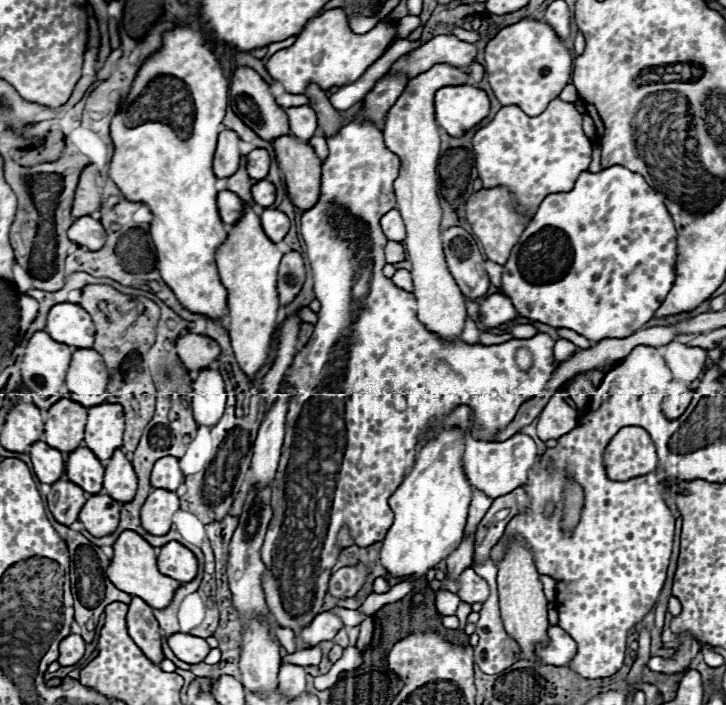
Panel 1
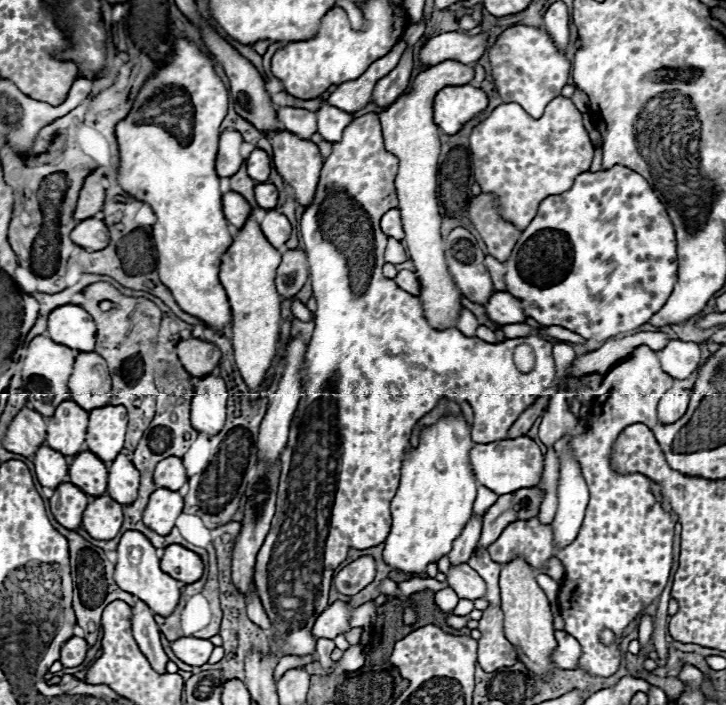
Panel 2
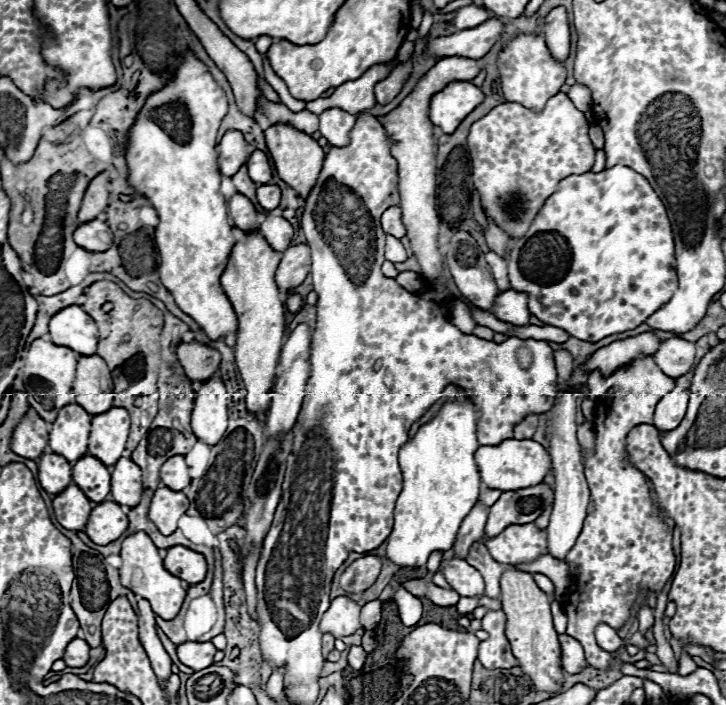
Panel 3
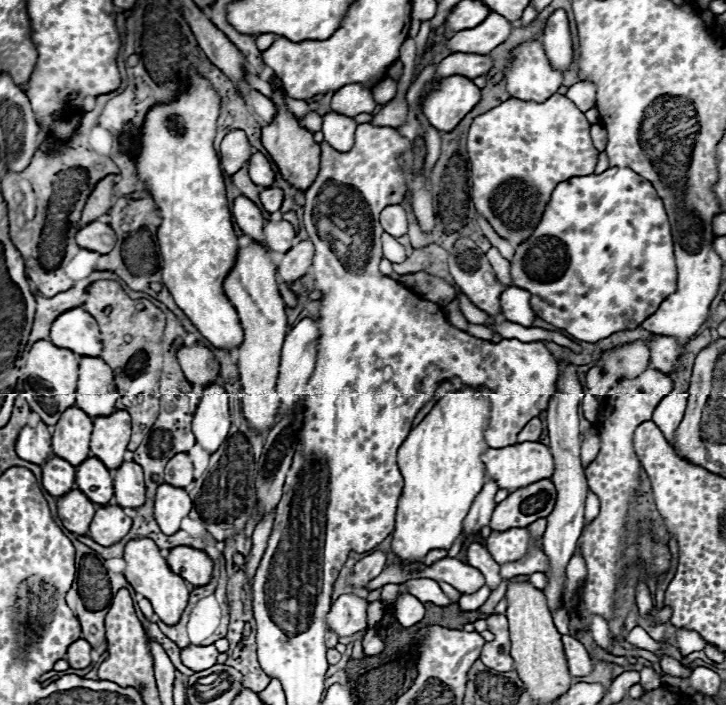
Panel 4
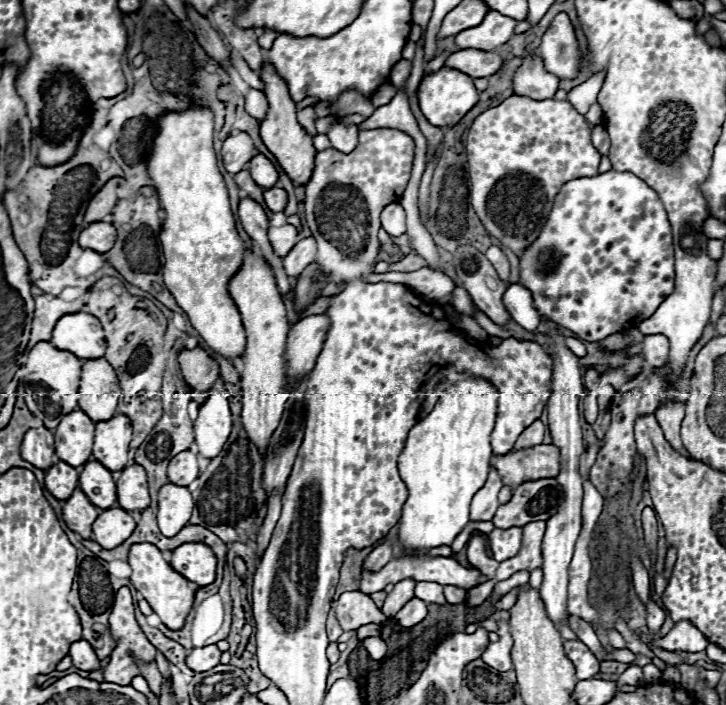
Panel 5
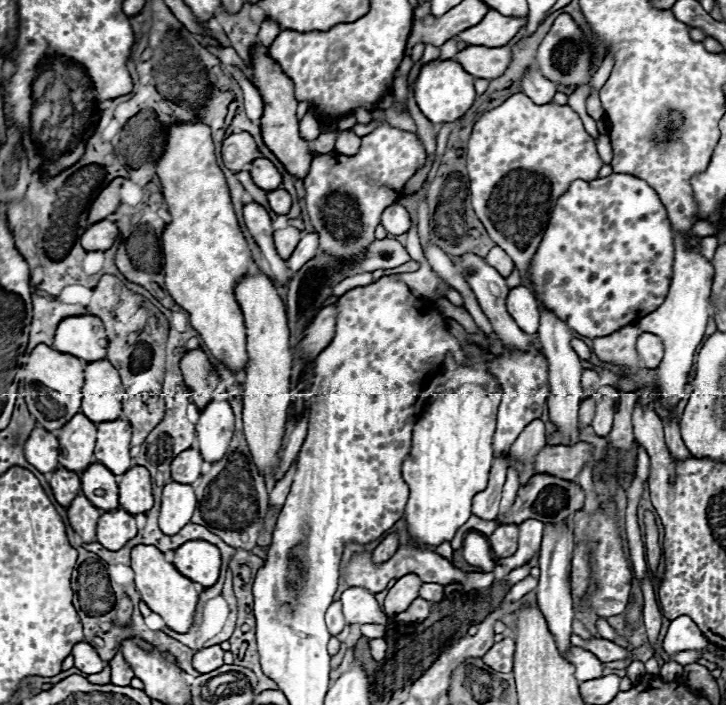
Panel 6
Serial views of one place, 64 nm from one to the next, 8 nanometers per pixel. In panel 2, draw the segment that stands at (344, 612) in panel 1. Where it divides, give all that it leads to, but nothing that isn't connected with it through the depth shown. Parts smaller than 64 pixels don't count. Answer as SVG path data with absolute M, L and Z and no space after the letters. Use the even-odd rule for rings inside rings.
M366 602L362 606L358 606L352 614L352 626L354 628L364 628L364 626L372 626L376 622L376 604L374 602Z

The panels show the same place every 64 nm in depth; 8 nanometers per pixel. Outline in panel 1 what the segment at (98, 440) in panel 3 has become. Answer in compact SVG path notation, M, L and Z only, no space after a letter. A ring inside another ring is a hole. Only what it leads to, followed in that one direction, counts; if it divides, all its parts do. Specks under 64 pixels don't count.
M100 404L88 410L88 424L84 444L100 460L112 458L122 446L124 434L124 408L120 404Z

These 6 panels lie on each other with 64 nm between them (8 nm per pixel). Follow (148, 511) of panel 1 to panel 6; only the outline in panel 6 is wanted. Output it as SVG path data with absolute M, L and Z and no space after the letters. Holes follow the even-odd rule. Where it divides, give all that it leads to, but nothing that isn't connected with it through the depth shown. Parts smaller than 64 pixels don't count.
M170 482L164 486L162 492L162 510L160 510L160 528L164 534L176 534L186 524L196 510L196 494L190 484Z

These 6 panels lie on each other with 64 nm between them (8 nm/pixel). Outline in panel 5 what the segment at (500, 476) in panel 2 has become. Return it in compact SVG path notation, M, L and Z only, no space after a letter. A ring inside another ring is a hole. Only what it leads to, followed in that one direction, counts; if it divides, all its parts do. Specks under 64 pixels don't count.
M540 444L534 448L492 456L490 464L500 472L502 482L520 486L528 480L556 478L560 474L560 450L554 444Z

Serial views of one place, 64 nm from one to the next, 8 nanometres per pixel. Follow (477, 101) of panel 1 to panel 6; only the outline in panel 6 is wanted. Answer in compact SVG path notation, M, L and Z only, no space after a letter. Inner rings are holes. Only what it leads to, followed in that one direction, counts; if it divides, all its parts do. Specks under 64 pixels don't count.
M430 60L420 68L416 88L414 88L416 104L420 106L422 114L432 122L454 122L468 112L468 108L476 100L474 92L474 76L464 72L464 68L456 60Z

